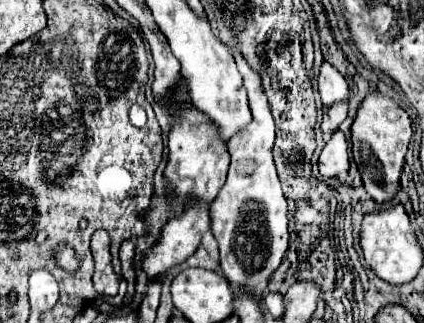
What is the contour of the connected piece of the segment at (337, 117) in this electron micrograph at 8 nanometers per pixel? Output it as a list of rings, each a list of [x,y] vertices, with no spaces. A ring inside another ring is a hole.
[[[336,103],[336,107],[324,109],[324,117],[322,117],[320,129],[322,129],[326,139],[340,127],[340,123],[346,119],[346,115],[348,115],[348,105],[346,103]]]

